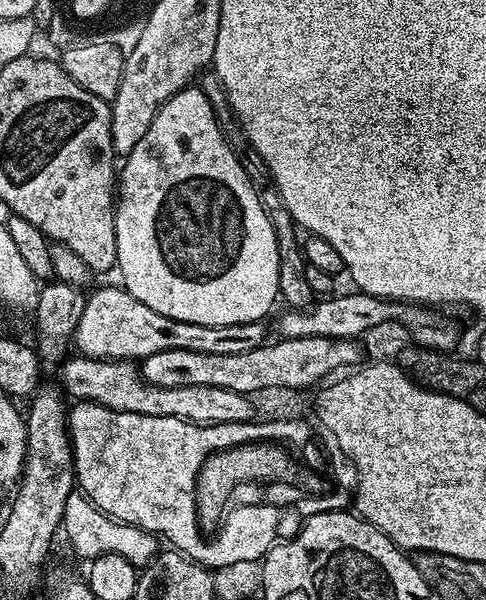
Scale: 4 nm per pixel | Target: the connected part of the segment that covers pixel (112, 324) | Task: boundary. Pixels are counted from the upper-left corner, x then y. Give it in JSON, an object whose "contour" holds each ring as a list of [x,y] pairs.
{"contour":[[[121,286],[96,288],[87,295],[86,309],[76,326],[72,341],[73,347],[81,355],[90,356],[94,360],[141,362],[152,354],[160,354],[160,350],[196,350],[199,354],[244,354],[248,350],[256,350],[268,340],[265,328],[267,325],[261,320],[232,326],[204,326],[196,322],[180,322],[176,318],[156,314],[152,306],[144,306],[144,302],[132,298],[132,294],[128,294]]]}

